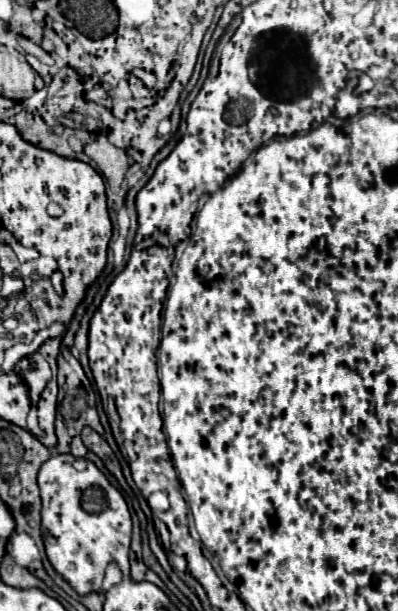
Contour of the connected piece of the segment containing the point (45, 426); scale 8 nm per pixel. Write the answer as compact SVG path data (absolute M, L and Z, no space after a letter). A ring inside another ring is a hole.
M54 376L44 386L44 390L40 394L40 400L38 400L38 422L47 436L47 444L44 445L49 449L54 449L57 444L54 422L58 405L58 389L57 380Z

